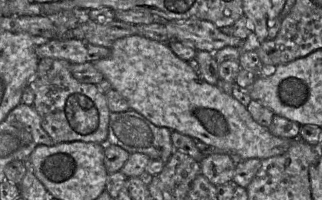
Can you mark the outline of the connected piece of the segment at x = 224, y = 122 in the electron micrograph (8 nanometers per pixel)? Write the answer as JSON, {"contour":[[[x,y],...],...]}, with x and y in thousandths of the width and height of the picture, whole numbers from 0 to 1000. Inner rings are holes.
{"contour":[[[438,175],[354,205],[332,290],[292,315],[348,440],[469,615],[618,700],[733,800],[829,795],[885,765],[910,695],[851,680],[801,620],[767,540],[720,475],[686,455],[612,375],[587,320],[522,230]]]}

